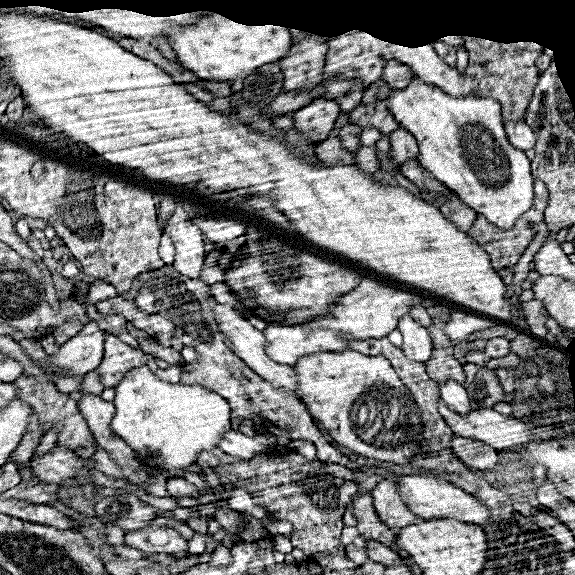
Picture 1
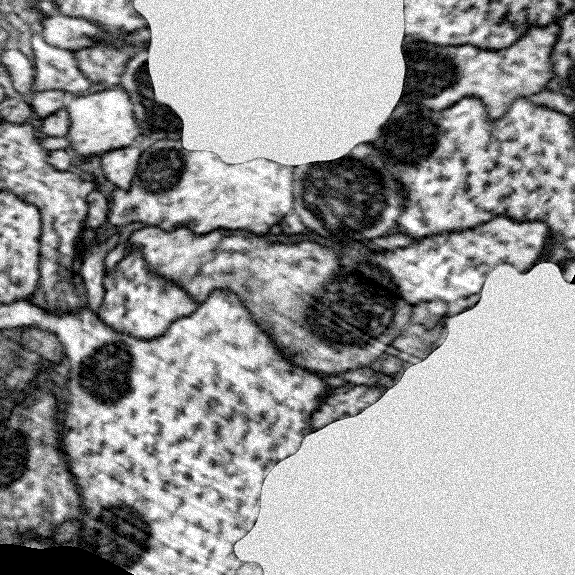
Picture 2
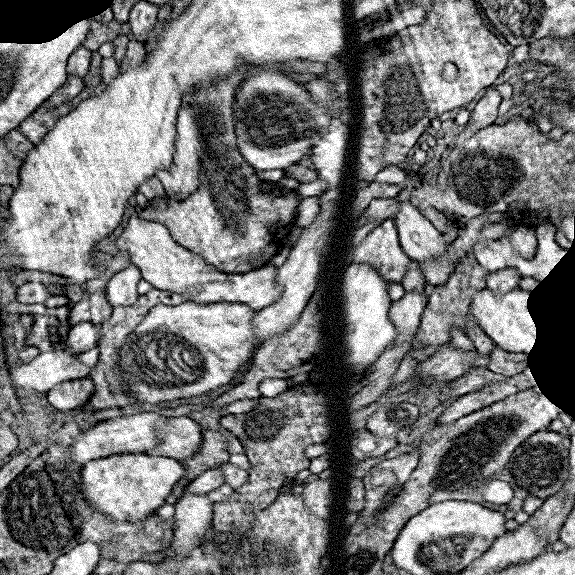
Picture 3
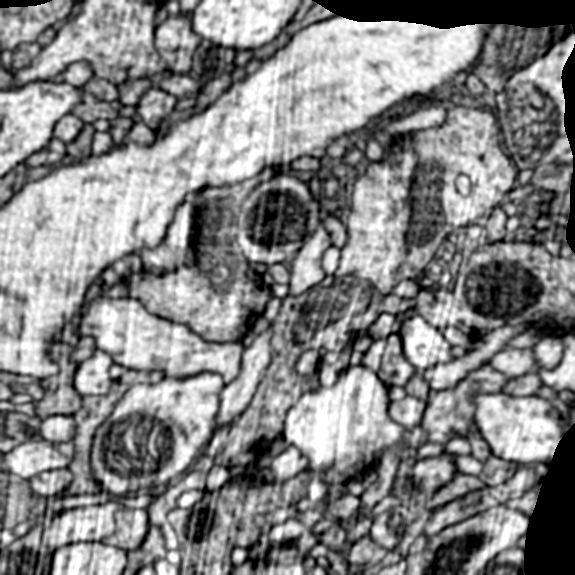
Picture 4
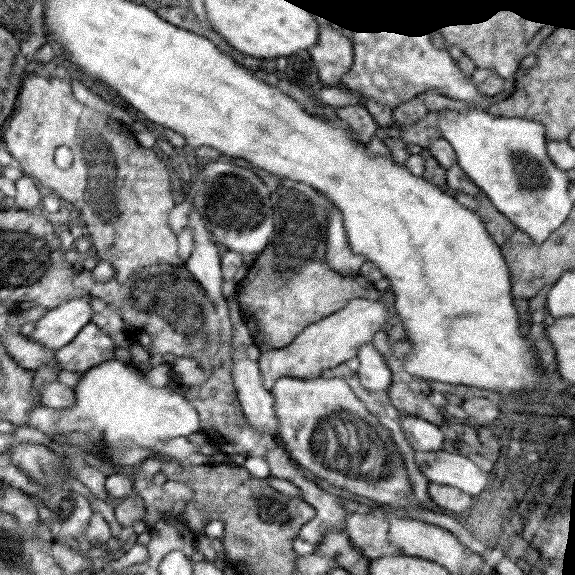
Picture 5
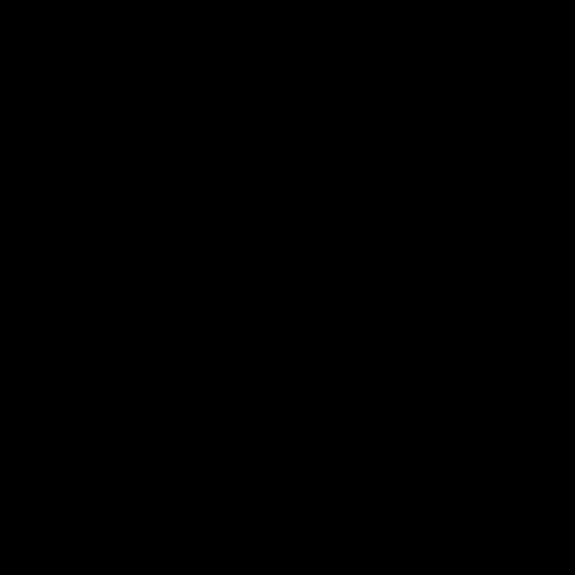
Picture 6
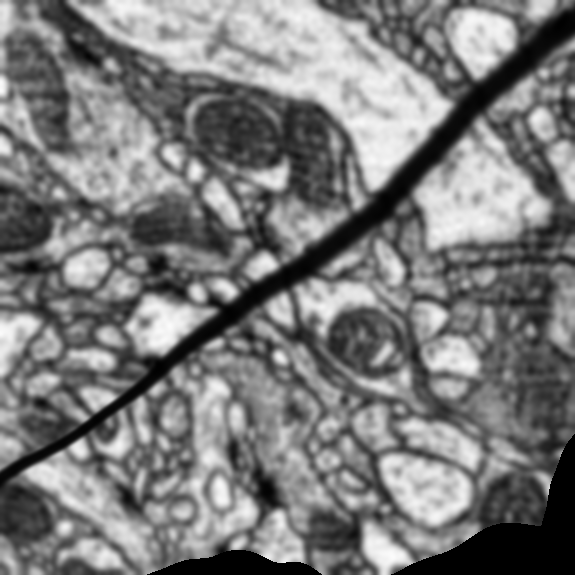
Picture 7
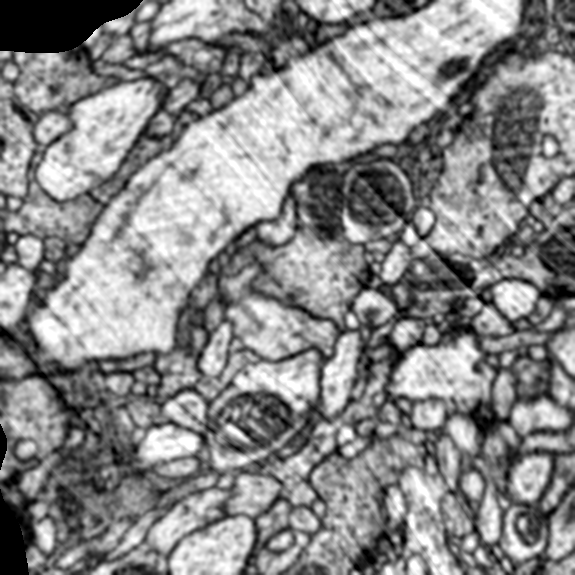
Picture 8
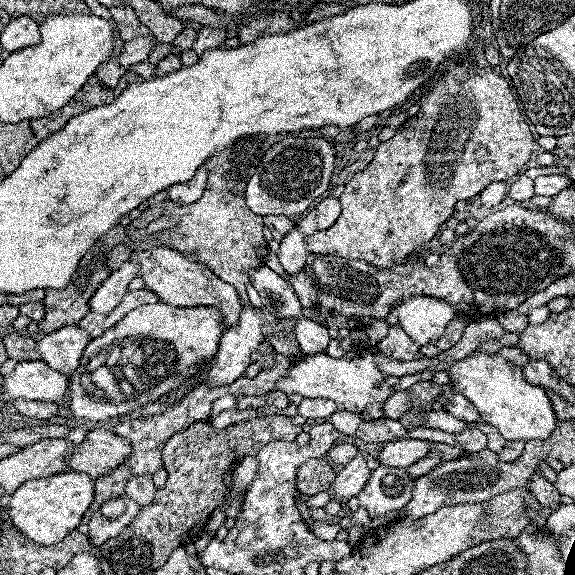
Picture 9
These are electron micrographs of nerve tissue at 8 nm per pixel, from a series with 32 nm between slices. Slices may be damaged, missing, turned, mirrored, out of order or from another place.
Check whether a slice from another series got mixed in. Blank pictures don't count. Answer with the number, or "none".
2

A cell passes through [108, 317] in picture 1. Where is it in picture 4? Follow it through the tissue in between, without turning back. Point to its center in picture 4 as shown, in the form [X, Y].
[386, 324]

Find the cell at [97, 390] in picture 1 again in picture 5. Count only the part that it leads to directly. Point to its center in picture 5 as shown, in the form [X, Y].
[42, 374]

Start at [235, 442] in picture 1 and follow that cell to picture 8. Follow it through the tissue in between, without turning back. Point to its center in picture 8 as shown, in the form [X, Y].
[422, 415]

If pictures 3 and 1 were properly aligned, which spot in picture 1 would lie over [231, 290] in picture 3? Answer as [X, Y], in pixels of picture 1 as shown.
[309, 340]

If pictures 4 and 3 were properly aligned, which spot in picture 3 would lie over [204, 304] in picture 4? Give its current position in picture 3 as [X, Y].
[220, 233]

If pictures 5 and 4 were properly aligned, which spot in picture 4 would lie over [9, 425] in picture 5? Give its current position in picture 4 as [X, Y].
[451, 444]

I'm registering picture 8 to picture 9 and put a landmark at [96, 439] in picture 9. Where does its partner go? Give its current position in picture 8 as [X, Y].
[244, 483]

